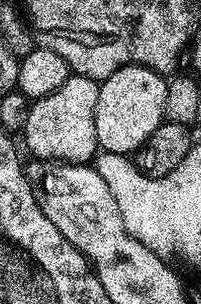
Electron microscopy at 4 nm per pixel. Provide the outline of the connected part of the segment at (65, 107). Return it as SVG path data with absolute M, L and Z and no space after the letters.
M70 73L67 80L63 80L63 84L59 84L59 88L55 88L55 92L51 92L47 96L42 98L32 99L29 111L27 112L27 124L23 131L23 137L25 137L25 146L34 154L37 158L49 158L50 163L56 164L58 162L72 162L74 164L89 164L96 159L99 153L99 147L97 145L97 137L95 136L95 104L99 100L99 84L93 79L83 76L82 74Z

